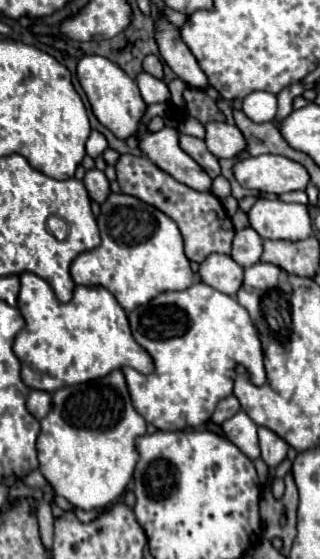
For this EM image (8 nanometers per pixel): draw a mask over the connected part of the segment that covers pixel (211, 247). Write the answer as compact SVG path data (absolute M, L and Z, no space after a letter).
M120 155L116 163L116 175L122 193L128 193L132 197L140 197L144 203L160 209L170 219L176 221L176 225L182 231L184 237L184 251L186 257L194 263L204 261L210 253L222 253L230 255L232 251L232 239L234 239L234 227L230 217L224 213L220 199L212 193L200 193L194 191L180 181L176 181L172 175L162 171L158 165L154 165L144 155Z

